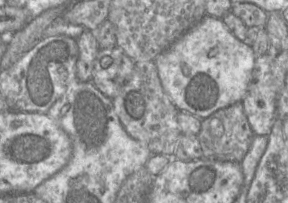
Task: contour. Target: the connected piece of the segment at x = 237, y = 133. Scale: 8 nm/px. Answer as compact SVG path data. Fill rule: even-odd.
M236 102L203 119L197 138L204 158L241 163L254 136L242 102Z

